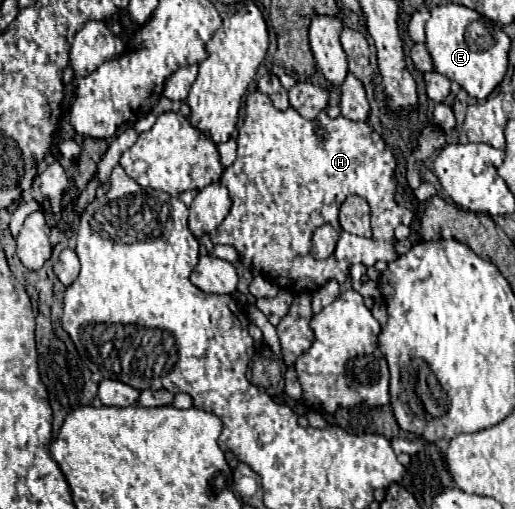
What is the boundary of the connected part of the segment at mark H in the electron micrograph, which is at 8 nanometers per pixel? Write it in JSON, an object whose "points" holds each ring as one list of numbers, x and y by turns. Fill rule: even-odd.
{"points":[[260,91,248,93,244,107,244,123,238,129,238,157,230,167,224,169,220,177,220,183,226,185,230,191,232,209,228,217,222,221,222,225,210,235,210,239,214,243,236,247,242,255,244,267,258,267,264,277,268,277,272,283,276,283,280,289,292,295,310,289,316,291,328,279,336,279,338,283,342,283,348,277,348,267,354,263,364,263,366,267,370,267,376,261,390,263,398,257,394,251,394,229,402,223,410,225,414,213,394,201,395,169,396,157,392,149,388,149,384,139,374,131,370,123,350,121,346,117,330,119,326,111,322,111,316,119,308,121,302,115,298,115,298,111,294,111,292,107,288,107,286,111,278,111,268,99,268,95],[318,129,326,131,324,139,316,135],[348,195,360,195,368,201,372,209,372,239,348,235,342,231,338,223,338,211],[324,223,330,223,340,233,340,239,336,251,328,259,318,261,310,255,310,239,314,229,322,227]]}

